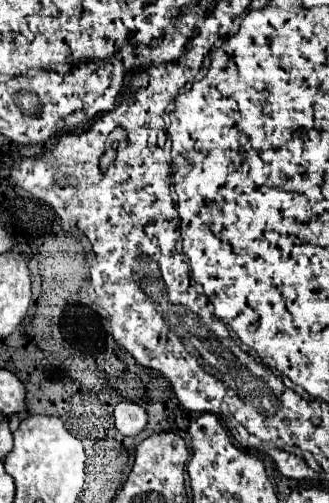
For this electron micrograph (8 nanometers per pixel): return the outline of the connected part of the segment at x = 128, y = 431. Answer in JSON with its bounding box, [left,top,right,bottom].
[113,401,147,435]

